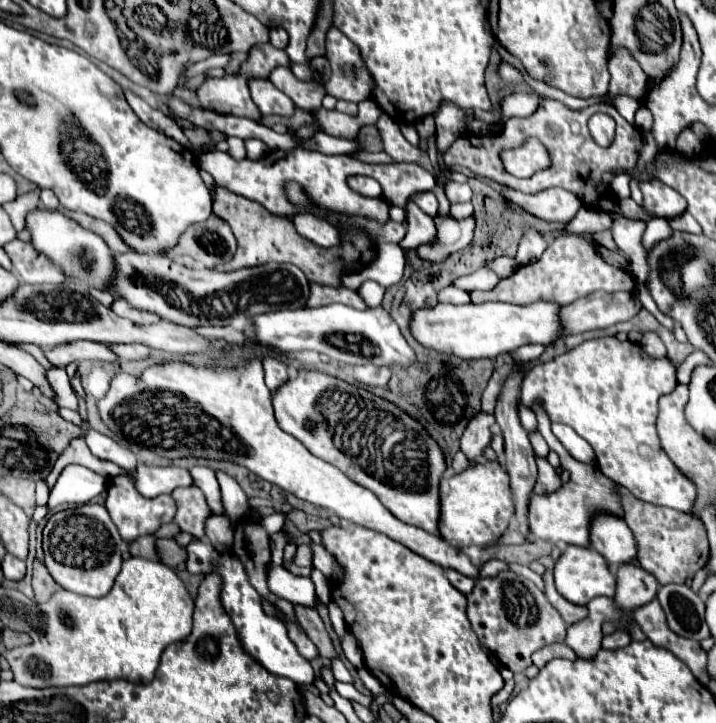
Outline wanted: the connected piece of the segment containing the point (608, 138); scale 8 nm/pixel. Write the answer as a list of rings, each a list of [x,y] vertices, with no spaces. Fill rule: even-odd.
[[[596,113],[588,121],[588,129],[592,139],[600,143],[600,147],[608,147],[614,141],[614,121],[604,113]]]

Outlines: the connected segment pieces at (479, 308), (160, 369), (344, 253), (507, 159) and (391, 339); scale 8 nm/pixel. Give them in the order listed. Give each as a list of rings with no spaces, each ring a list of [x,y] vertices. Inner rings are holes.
[[[536,301],[530,305],[510,305],[510,303],[482,303],[482,305],[448,305],[438,303],[432,309],[420,309],[412,315],[410,329],[418,343],[424,347],[454,353],[462,359],[498,357],[500,353],[516,351],[528,343],[550,345],[560,335],[560,309],[562,305],[552,301]]]
[[[250,359],[250,363],[228,369],[228,367],[198,367],[182,361],[166,361],[160,365],[150,365],[140,375],[130,373],[116,373],[110,385],[110,391],[98,401],[98,411],[102,421],[112,429],[112,433],[122,439],[128,445],[138,445],[140,449],[150,449],[158,453],[160,457],[176,459],[176,457],[206,457],[206,459],[224,459],[234,461],[238,465],[248,467],[254,475],[278,485],[282,491],[296,495],[298,499],[304,499],[312,505],[324,507],[332,513],[336,513],[340,519],[348,519],[356,525],[362,525],[366,529],[378,531],[388,535],[390,539],[406,545],[420,557],[444,567],[444,569],[456,569],[458,573],[478,579],[478,567],[468,559],[464,551],[458,551],[458,547],[450,547],[444,539],[426,533],[424,529],[418,529],[414,525],[408,525],[400,519],[396,519],[382,503],[380,499],[368,491],[366,487],[354,483],[348,479],[342,471],[338,471],[334,465],[314,457],[296,437],[284,433],[276,419],[272,409],[272,393],[264,383],[264,371],[262,371],[262,359]]]
[[[214,185],[214,199],[212,201],[214,201],[214,207],[212,207],[214,215],[224,219],[232,227],[232,233],[238,241],[238,251],[232,257],[232,261],[218,265],[216,271],[234,271],[234,269],[242,269],[242,267],[256,267],[256,265],[264,265],[270,261],[292,263],[298,269],[302,269],[302,273],[308,277],[308,281],[338,287],[342,273],[348,273],[352,269],[362,269],[376,255],[374,243],[360,229],[340,233],[342,245],[334,247],[334,249],[324,249],[316,243],[304,239],[294,229],[290,217],[274,215],[274,213],[266,211],[266,207],[262,207],[260,203],[254,203],[252,199],[236,195],[226,187]]]
[[[526,139],[526,143],[522,143],[520,147],[502,151],[502,165],[510,175],[528,179],[536,171],[550,167],[550,155],[546,147],[538,143],[538,139]]]
[[[326,305],[316,309],[296,309],[296,311],[274,311],[254,317],[256,335],[260,341],[276,345],[282,351],[316,351],[322,355],[328,355],[332,361],[344,363],[344,365],[402,365],[408,367],[416,363],[416,355],[402,337],[398,325],[388,315],[384,307],[358,311],[348,305]]]

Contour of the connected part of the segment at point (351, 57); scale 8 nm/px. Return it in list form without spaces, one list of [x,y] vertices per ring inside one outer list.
[[[332,27],[326,39],[328,61],[332,65],[332,77],[326,83],[326,93],[336,99],[360,103],[368,99],[374,89],[374,79],[364,63],[358,63],[360,49],[342,31]]]

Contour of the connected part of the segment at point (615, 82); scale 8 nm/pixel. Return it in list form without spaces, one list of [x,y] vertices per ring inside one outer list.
[[[618,51],[616,55],[612,55],[612,59],[608,61],[608,69],[610,69],[610,89],[614,95],[624,93],[636,99],[644,99],[648,93],[648,77],[646,73],[640,69],[638,63],[634,63],[632,55],[628,55],[626,51]]]

